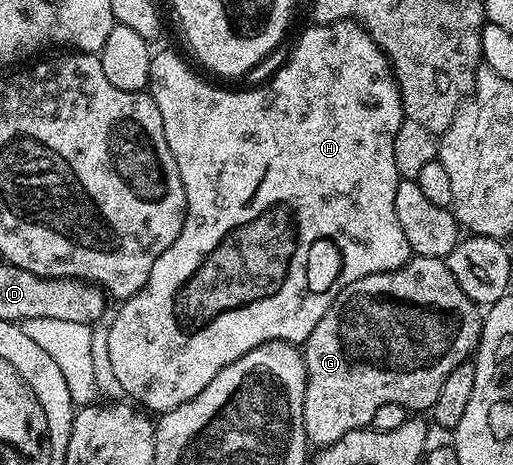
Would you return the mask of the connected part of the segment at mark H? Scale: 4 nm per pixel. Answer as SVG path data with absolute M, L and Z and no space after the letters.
M333 21L330 25L311 24L311 29L302 33L294 45L290 58L274 73L274 78L259 89L217 89L201 81L170 49L162 49L150 59L150 98L160 107L160 119L164 119L164 139L168 139L168 151L176 159L180 179L184 183L186 196L186 218L176 243L152 263L148 283L136 295L125 298L106 333L106 361L114 381L143 410L161 415L188 403L216 379L216 375L228 363L236 363L240 355L248 355L256 347L269 341L305 343L308 335L324 319L328 307L344 287L364 279L364 275L391 273L399 269L412 254L408 239L396 219L396 187L400 180L396 171L396 159L392 159L392 143L400 123L404 120L402 100L394 71L384 50L368 35L368 31L357 21Z

